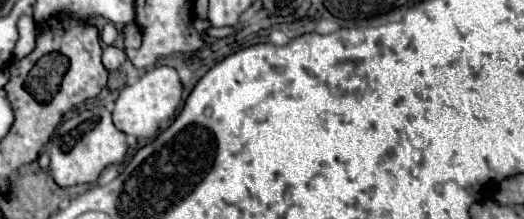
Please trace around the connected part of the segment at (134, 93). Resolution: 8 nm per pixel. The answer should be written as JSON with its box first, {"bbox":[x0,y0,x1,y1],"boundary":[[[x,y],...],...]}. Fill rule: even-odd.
{"bbox":[113,66,183,138],"boundary":[[[159,66],[155,70],[149,70],[133,86],[121,90],[119,98],[115,100],[113,124],[123,134],[131,134],[135,138],[153,138],[161,130],[161,122],[169,120],[177,112],[181,104],[181,96],[183,96],[183,86],[179,82],[175,68]]]}

